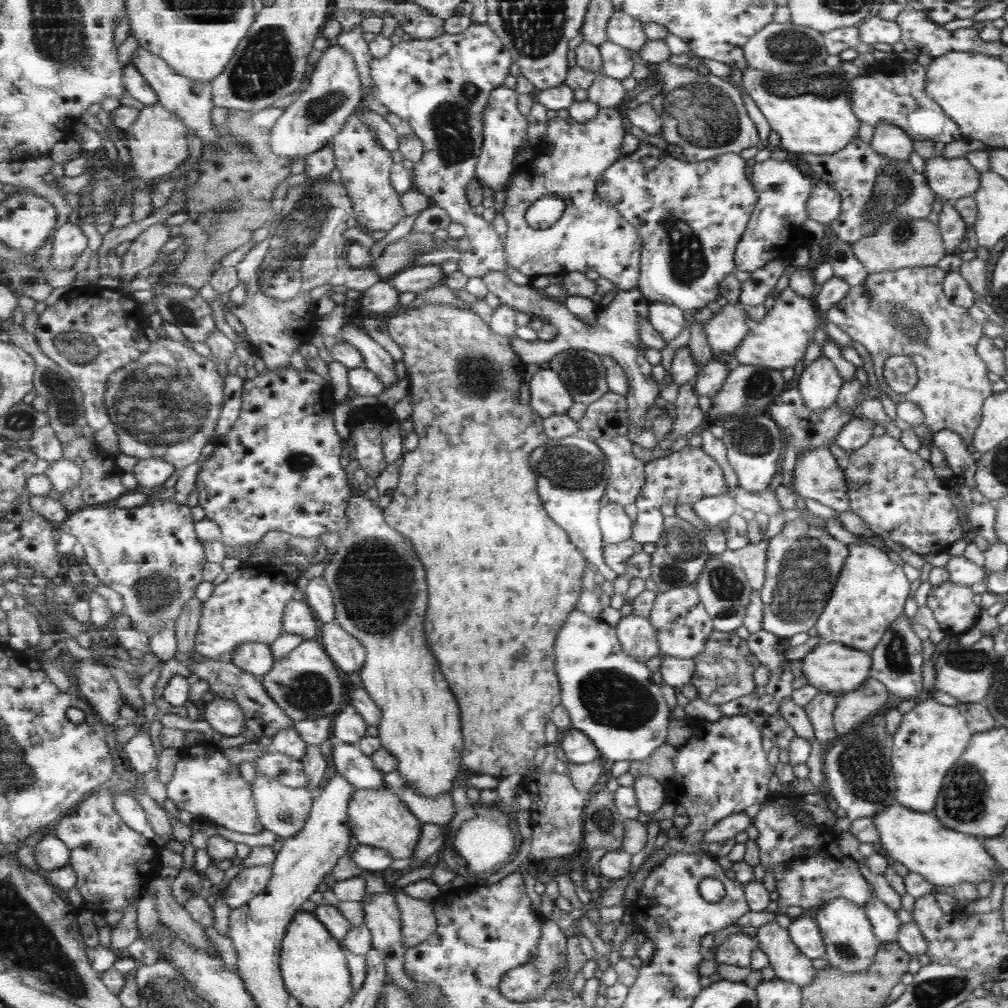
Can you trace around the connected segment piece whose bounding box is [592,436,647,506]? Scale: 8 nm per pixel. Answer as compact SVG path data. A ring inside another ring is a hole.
M628 436L614 440L592 439L609 457L611 485L607 494L610 502L620 506L636 504L647 483L647 464L634 454L634 441Z

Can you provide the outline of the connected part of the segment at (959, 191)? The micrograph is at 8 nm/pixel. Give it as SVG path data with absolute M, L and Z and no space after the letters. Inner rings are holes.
M940 155L925 160L923 174L935 196L952 200L973 196L978 190L981 172L966 157L946 158Z

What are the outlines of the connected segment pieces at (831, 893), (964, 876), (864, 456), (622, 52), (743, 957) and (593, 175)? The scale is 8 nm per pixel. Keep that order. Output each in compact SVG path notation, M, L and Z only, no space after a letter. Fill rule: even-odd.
M763 804L758 815L754 817L753 825L758 829L756 846L760 850L760 864L765 872L774 874L774 884L778 891L778 912L786 914L788 906L803 908L806 914L812 908L822 908L823 905L835 899L843 899L866 906L875 895L866 878L860 873L858 862L850 856L838 856L834 854L838 850L837 837L822 838L822 827L816 823L811 826L803 826L801 820L793 814L791 808L786 806L770 806Z
M895 804L872 817L878 830L878 842L886 857L902 863L909 872L924 876L934 886L955 886L992 882L1000 874L998 861L986 851L974 835L945 828L932 813L913 812Z
M886 433L872 436L862 448L851 451L849 459L842 462L842 471L846 475L850 512L858 514L880 540L890 538L922 556L948 552L956 540L965 537L958 522L958 510L950 500L949 487L938 478L929 461L922 459L916 451L906 449L900 439Z
M612 40L604 42L600 48L604 57L605 75L618 80L632 78L636 64L632 50Z
M739 932L726 937L720 946L714 947L715 959L724 964L750 966L754 948L759 948L756 938Z
M602 107L598 117L585 123L576 121L573 117L567 120L554 118L548 122L549 138L535 148L536 158L533 162L518 165L517 176L513 178L513 183L507 190L503 216L509 226L504 239L510 266L531 278L542 275L566 278L572 272L587 273L589 270L594 270L601 277L614 282L618 291L632 291L640 287L644 237L640 229L636 229L636 226L622 215L621 209L612 206L612 203L598 192L602 175L624 157L622 153L626 138L624 124L628 121L625 117L616 108ZM548 194L557 194L566 199L568 208L556 226L548 230L538 230L528 222L528 209Z

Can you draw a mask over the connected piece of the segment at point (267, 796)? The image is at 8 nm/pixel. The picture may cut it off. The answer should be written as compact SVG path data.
M258 773L253 790L265 829L278 834L286 840L296 836L298 833L302 833L304 828L309 824L314 809L315 798L307 788L294 789L278 780L264 777Z

